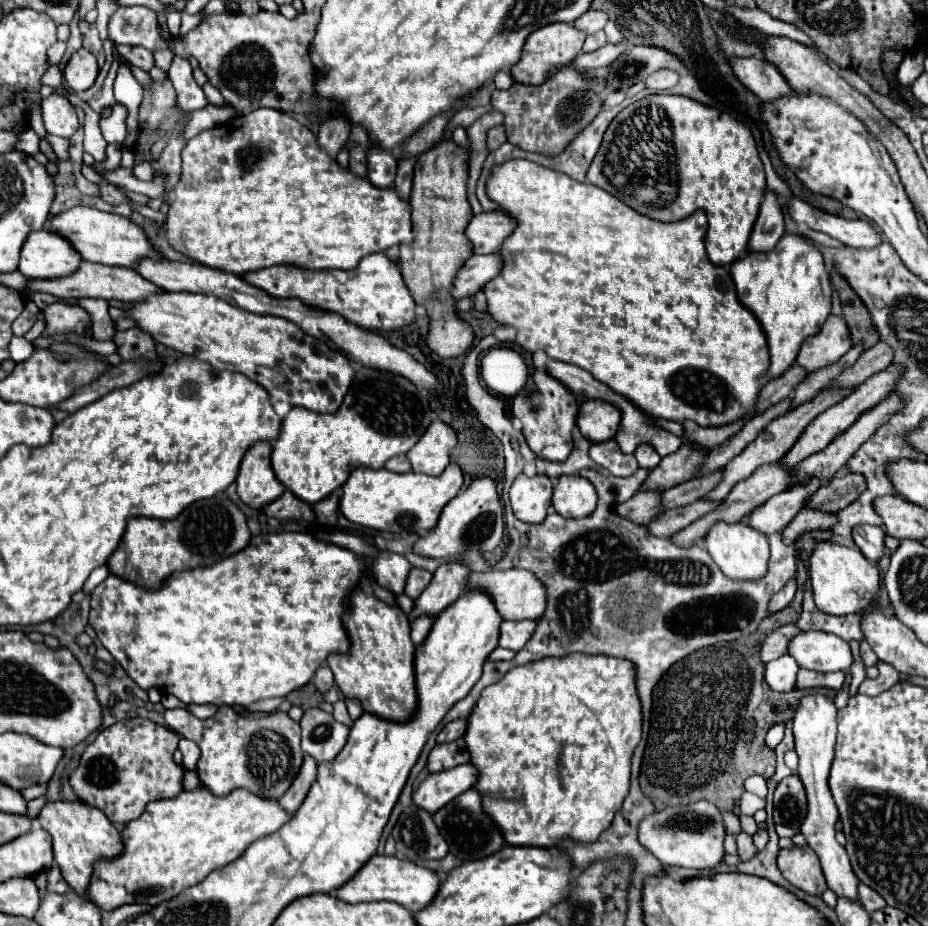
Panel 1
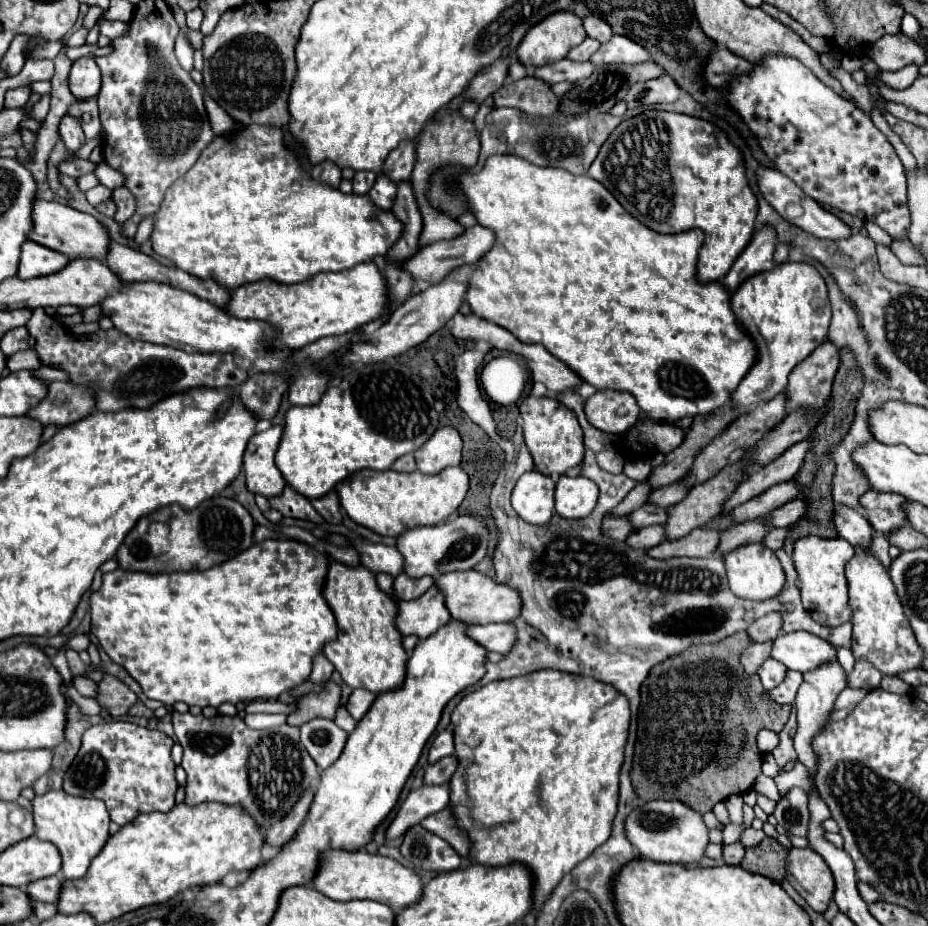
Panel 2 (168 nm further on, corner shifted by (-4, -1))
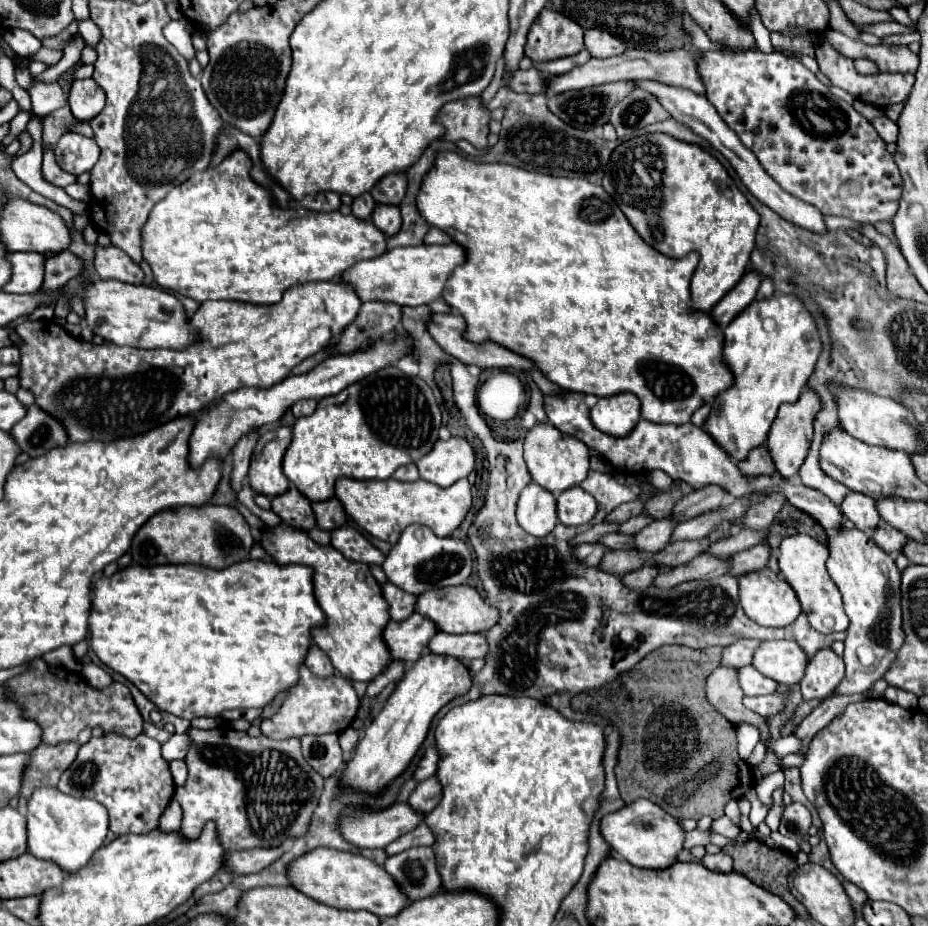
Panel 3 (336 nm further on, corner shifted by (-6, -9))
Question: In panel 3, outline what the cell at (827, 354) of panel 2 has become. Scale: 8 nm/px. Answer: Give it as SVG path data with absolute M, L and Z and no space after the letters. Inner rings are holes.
M811 388L803 390L797 402L781 404L781 408L777 412L777 418L773 420L773 426L769 430L767 448L769 448L769 452L775 460L775 466L781 472L783 478L793 478L799 472L799 468L801 468L801 464L807 456L809 444L813 440L813 422L815 422L815 416L819 414L819 410L821 410L821 398Z

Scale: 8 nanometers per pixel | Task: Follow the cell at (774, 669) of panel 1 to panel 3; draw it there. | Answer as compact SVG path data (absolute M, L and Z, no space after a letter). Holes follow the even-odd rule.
M745 666L739 670L739 684L745 696L759 696L759 694L773 694L777 690L777 682L763 676L757 668Z

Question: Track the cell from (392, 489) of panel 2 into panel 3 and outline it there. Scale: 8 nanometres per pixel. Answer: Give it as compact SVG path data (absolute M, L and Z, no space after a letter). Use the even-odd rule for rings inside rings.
M339 478L335 484L335 496L341 500L345 512L355 520L359 528L371 536L395 544L401 532L409 524L429 526L437 536L449 536L467 516L471 508L471 486L469 482L457 480L449 488L429 484L425 480L397 482L389 480L353 480Z

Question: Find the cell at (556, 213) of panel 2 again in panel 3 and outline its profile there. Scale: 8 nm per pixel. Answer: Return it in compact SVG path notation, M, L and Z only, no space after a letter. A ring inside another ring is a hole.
M443 152L437 156L435 166L429 170L429 174L423 178L421 192L417 196L417 208L429 224L445 230L449 236L453 236L455 242L459 242L467 250L467 262L455 268L443 290L445 302L451 308L455 308L467 322L465 332L467 340L471 342L493 340L501 346L507 346L509 350L531 358L551 382L567 390L593 396L613 396L617 392L633 392L641 400L643 418L655 424L687 424L697 408L713 402L717 394L731 388L735 378L723 360L723 328L715 324L709 312L703 310L695 312L689 306L690 282L699 258L697 252L689 252L683 258L669 258L651 248L643 238L639 238L635 228L627 222L627 218L619 210L619 206L599 184L591 184L583 178L555 178L549 174L521 170L501 162L477 164L461 158L455 152Z

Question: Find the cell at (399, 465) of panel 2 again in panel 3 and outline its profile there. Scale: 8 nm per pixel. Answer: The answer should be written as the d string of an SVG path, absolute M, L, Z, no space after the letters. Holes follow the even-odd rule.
M405 464L401 466L395 474L393 474L395 480L401 480L401 482L413 482L413 480L419 480L419 472L417 472L417 466L415 464Z

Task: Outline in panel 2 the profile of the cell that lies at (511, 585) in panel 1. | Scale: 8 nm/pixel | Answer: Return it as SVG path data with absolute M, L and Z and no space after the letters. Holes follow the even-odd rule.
M469 570L469 572L449 572L449 576L439 576L435 586L441 590L445 598L445 606L453 620L461 620L463 624L491 624L491 622L511 622L517 618L521 608L521 596L517 590L497 584L489 576Z

